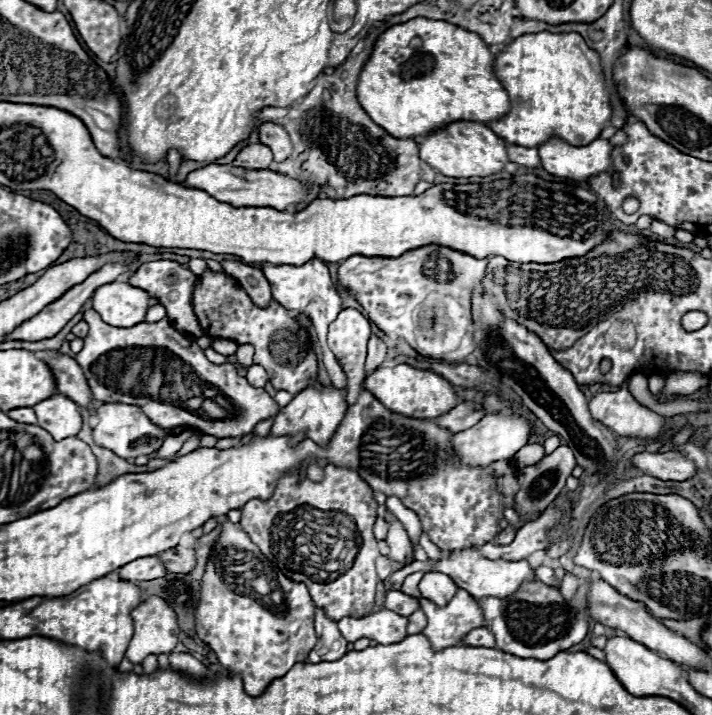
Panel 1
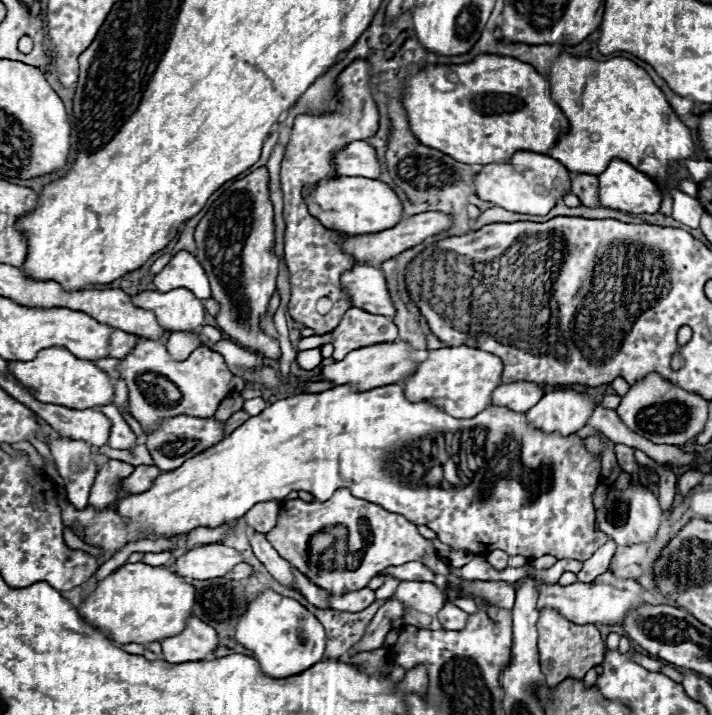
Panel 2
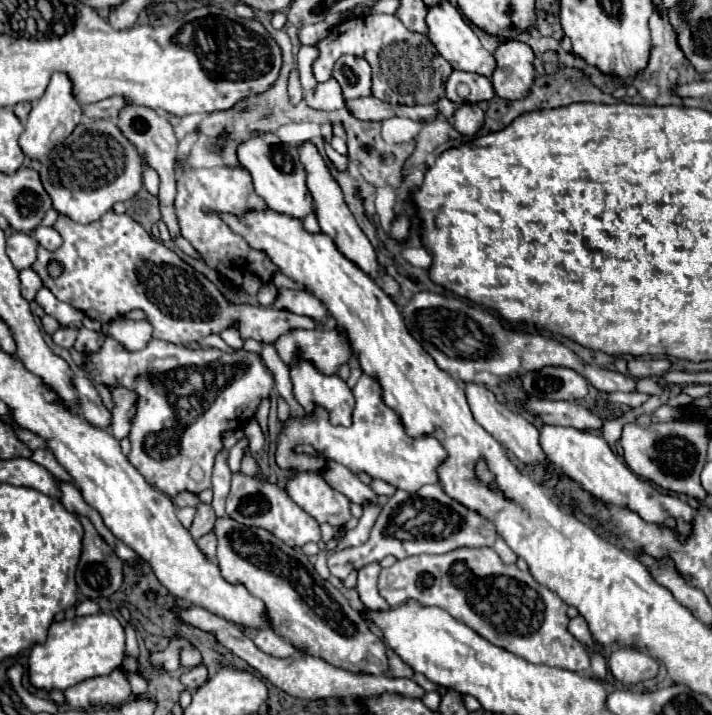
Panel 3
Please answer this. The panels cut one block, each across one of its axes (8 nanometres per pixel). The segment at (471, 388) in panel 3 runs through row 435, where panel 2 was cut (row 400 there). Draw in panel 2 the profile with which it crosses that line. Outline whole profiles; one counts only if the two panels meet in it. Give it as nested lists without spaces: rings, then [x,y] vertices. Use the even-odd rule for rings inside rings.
[[[512,382],[512,384],[500,384],[492,392],[492,402],[510,408],[514,412],[526,412],[526,408],[532,408],[542,396],[544,392],[540,386],[528,382]]]

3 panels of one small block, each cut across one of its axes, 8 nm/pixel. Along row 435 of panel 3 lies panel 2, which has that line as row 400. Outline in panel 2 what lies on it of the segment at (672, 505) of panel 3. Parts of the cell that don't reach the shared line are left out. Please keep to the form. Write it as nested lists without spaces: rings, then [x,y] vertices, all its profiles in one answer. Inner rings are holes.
[[[556,390],[542,396],[542,400],[526,412],[526,422],[532,430],[544,434],[558,432],[560,436],[570,436],[580,430],[590,412],[598,406],[594,398],[578,394],[574,390]]]

